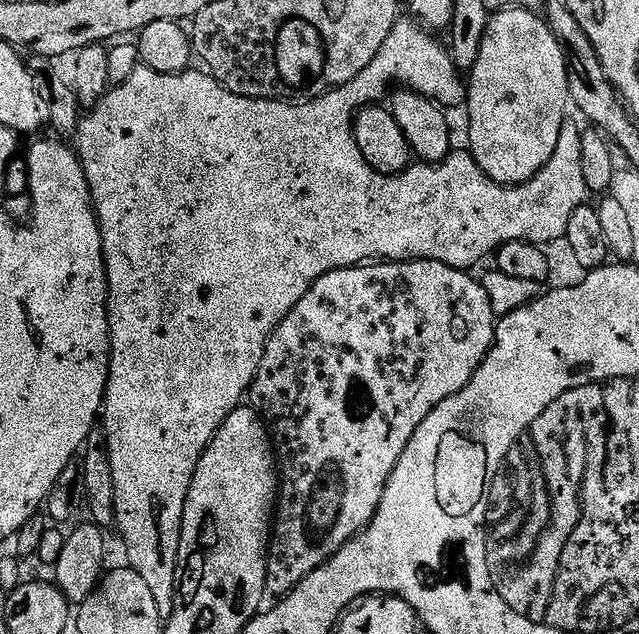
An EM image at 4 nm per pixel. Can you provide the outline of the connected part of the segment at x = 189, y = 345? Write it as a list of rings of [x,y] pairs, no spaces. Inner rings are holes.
[[[397,19],[394,30],[390,30],[390,38],[382,42],[382,50],[378,50],[374,62],[370,62],[370,66],[366,66],[366,70],[362,70],[358,78],[346,82],[340,88],[331,88],[312,100],[259,100],[226,90],[204,70],[162,74],[141,66],[134,70],[134,74],[130,74],[130,78],[126,78],[124,84],[115,85],[109,90],[101,98],[100,104],[81,119],[80,126],[76,129],[74,147],[86,174],[86,182],[92,191],[92,205],[96,207],[96,221],[100,224],[108,279],[108,325],[112,353],[108,385],[104,391],[102,427],[104,436],[108,439],[110,466],[114,470],[115,527],[120,528],[119,539],[126,542],[130,567],[142,574],[161,618],[171,616],[176,605],[180,527],[184,521],[184,507],[190,494],[194,470],[202,454],[210,446],[214,434],[218,434],[222,422],[226,422],[232,411],[245,403],[248,390],[258,374],[258,366],[262,362],[268,339],[272,337],[282,318],[286,318],[286,314],[290,314],[290,310],[298,306],[310,286],[318,282],[318,278],[339,268],[354,268],[365,262],[376,261],[433,260],[451,268],[472,270],[479,260],[486,259],[488,255],[489,259],[506,243],[524,240],[526,243],[545,246],[554,243],[556,239],[567,237],[570,214],[574,214],[574,210],[578,210],[578,206],[582,206],[589,199],[586,178],[582,174],[582,128],[581,125],[576,125],[572,118],[565,119],[562,134],[558,134],[558,146],[550,162],[546,162],[546,166],[542,166],[542,170],[538,170],[538,174],[534,174],[534,178],[524,184],[509,186],[494,182],[481,170],[468,150],[453,150],[438,164],[413,163],[399,176],[384,176],[381,172],[375,172],[366,162],[366,158],[362,158],[362,150],[358,150],[358,142],[352,133],[352,121],[361,108],[383,101],[389,95],[388,87],[391,84],[429,97],[440,106],[446,105],[448,96],[452,100],[460,101],[466,96],[465,81],[452,63],[449,49],[443,43],[440,45],[432,37],[435,35],[425,31],[415,19],[404,19]]]

